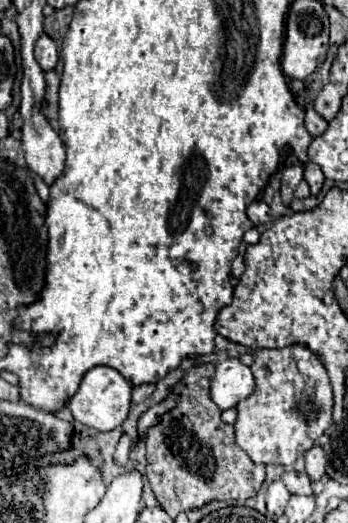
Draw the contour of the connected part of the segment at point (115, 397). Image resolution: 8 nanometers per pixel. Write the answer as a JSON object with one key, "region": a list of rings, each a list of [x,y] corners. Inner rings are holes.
{"region":[[[95,366],[83,376],[79,390],[69,400],[69,408],[73,412],[73,418],[77,422],[81,422],[83,426],[99,430],[99,432],[111,432],[111,430],[121,428],[121,424],[128,417],[131,406],[131,391],[132,384],[115,368]]]}

